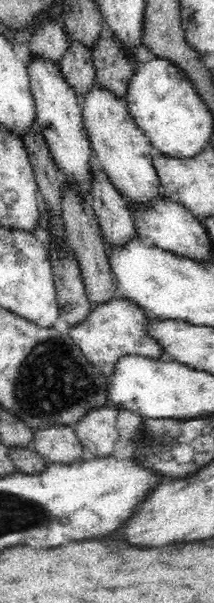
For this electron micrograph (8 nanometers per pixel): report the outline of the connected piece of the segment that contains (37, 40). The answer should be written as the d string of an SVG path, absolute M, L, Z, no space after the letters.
M43 19L26 45L30 50L29 57L34 53L60 63L61 57L69 47L69 40L65 28L61 27L55 19Z

